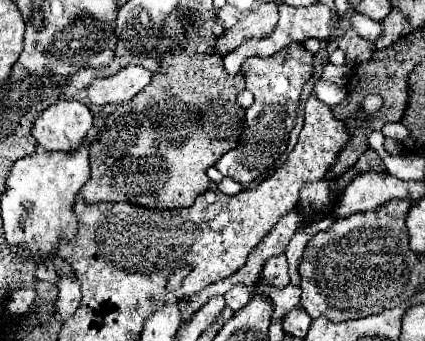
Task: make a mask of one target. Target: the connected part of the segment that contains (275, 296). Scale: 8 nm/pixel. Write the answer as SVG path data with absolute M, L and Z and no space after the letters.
M255 285L253 287L253 293L255 291L261 291L265 293L273 305L275 305L275 311L273 311L273 319L277 317L285 317L291 309L295 309L299 305L299 295L301 295L301 289L299 287L293 287L293 285L287 285L283 289L277 289L277 287L271 287L271 285Z

